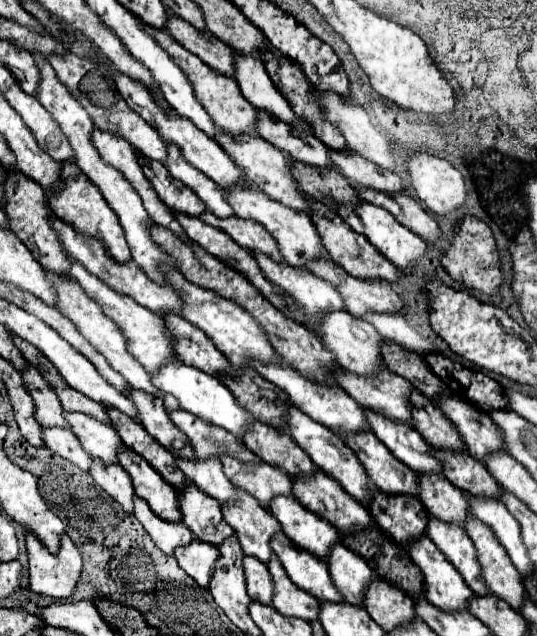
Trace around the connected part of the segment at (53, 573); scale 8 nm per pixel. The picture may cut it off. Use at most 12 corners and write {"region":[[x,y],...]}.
{"region":[[26,529],[30,589],[72,595],[82,557],[64,533],[60,551]]}

